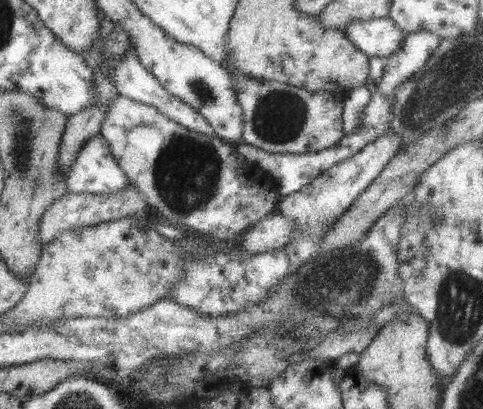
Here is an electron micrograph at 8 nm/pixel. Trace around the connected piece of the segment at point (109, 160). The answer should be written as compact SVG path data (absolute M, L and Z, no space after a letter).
M100 133L82 143L66 184L69 193L102 196L125 191L131 185Z

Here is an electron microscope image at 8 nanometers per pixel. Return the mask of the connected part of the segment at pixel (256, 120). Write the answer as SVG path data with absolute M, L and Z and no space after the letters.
M229 72L243 115L241 141L272 153L315 153L338 144L345 135L340 96L329 91L306 90L276 81L262 82Z

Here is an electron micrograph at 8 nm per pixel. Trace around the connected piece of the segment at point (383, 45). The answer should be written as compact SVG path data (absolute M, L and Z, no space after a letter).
M390 17L358 19L350 23L344 33L354 47L369 58L391 56L401 48L405 35Z

